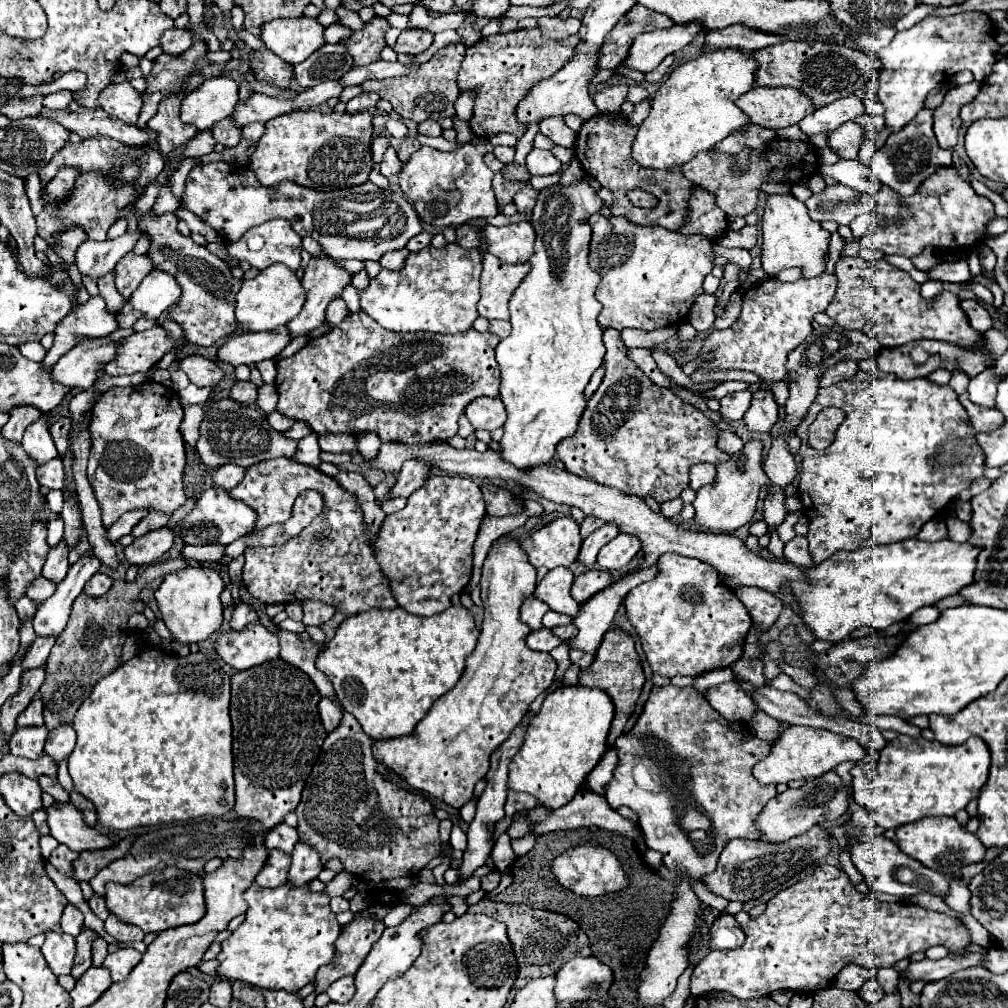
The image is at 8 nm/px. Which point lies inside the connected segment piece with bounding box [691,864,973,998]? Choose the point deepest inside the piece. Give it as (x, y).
(810, 931)

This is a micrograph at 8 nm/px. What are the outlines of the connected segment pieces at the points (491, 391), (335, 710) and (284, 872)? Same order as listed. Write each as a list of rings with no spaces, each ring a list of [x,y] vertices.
[[[365,312],[347,314],[333,332],[311,338],[297,354],[277,362],[277,410],[293,420],[305,420],[317,434],[375,432],[383,442],[403,440],[405,444],[447,440],[457,434],[457,420],[471,400],[481,396],[499,398],[501,370],[495,360],[499,340],[491,332],[481,334],[473,328],[465,334],[447,336],[431,332],[389,332]]]
[[[321,698],[321,702],[319,702],[319,716],[321,716],[321,722],[323,722],[325,730],[331,732],[331,730],[337,728],[337,724],[341,720],[341,708],[335,702],[331,702],[329,698]]]
[[[273,848],[273,850],[269,850],[269,856],[267,856],[261,872],[257,874],[255,882],[263,888],[277,888],[287,882],[289,866],[291,866],[291,856]]]

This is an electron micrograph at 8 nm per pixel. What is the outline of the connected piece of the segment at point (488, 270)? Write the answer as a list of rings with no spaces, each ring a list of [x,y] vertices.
[[[483,254],[483,274],[481,274],[481,300],[477,304],[479,316],[509,320],[507,302],[517,282],[529,272],[529,264],[505,264],[493,254]]]

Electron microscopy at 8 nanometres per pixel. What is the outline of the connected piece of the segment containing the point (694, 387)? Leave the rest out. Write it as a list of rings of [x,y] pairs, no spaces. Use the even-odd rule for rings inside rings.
[[[653,348],[651,352],[653,352],[653,360],[657,362],[659,370],[661,370],[661,372],[663,372],[663,374],[665,374],[669,380],[673,380],[673,382],[675,382],[675,384],[679,384],[679,386],[685,386],[685,388],[689,388],[689,390],[701,392],[716,388],[723,383],[722,381],[694,383],[689,380],[689,376],[685,376],[685,374],[681,372],[681,368],[677,368],[675,360],[673,360],[669,354],[659,352],[659,350],[655,350],[655,348]]]

